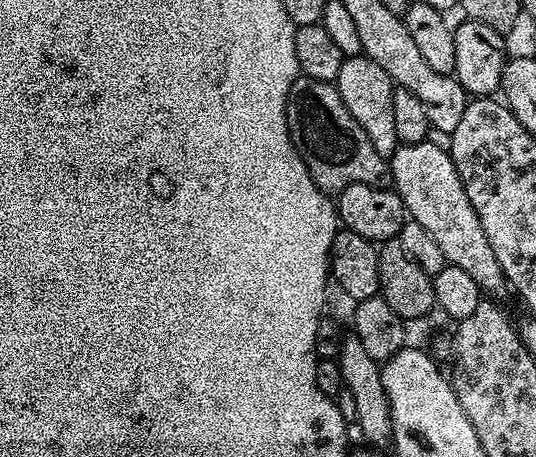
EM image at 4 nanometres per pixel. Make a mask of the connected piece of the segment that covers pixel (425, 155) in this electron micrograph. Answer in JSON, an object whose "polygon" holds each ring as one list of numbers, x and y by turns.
{"polygon":[[427,140,397,146,390,159,390,182,404,201,407,217,422,224,434,236,448,265,464,269,489,299,500,300,504,293,509,293,502,264,498,264,498,256,494,256,494,248,490,248,490,240,482,232,482,220,474,212,470,196,466,196,458,168,454,168,454,160,447,150]]}

